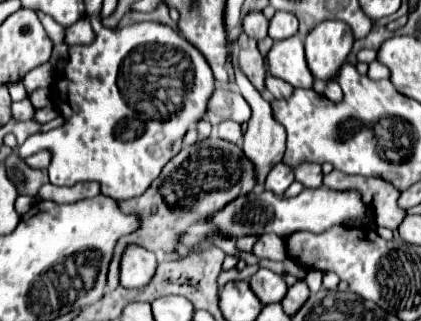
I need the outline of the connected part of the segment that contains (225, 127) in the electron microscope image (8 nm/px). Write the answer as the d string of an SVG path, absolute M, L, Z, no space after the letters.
M223 121L217 125L217 135L221 139L229 139L231 143L237 143L241 137L241 125L235 121Z

